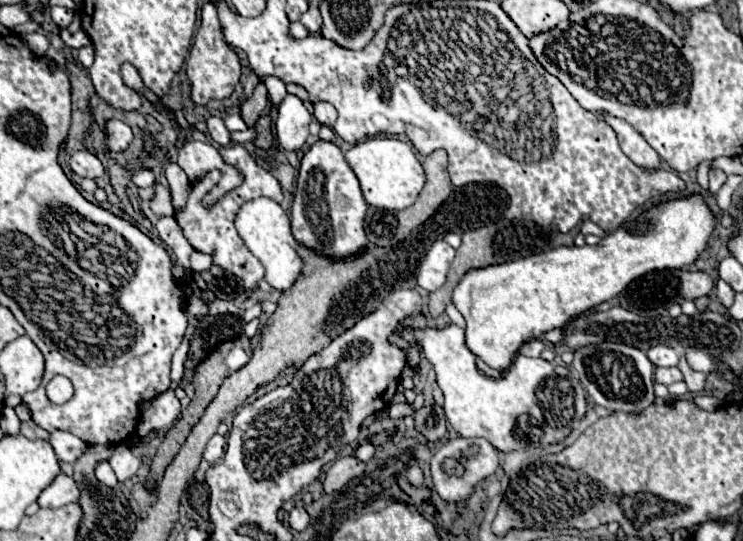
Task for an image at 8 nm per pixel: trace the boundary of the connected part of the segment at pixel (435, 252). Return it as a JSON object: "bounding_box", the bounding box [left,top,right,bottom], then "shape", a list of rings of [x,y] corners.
{"bounding_box":[418,241,456,291],"shape":[[[436,241],[420,265],[418,285],[428,291],[442,287],[446,281],[446,273],[450,269],[450,263],[454,261],[454,253],[456,251],[446,241]]]}

